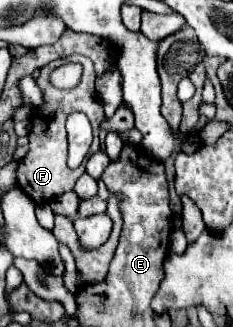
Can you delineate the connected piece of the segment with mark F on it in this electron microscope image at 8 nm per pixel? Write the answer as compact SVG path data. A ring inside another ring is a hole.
M71 55L65 59L57 59L40 70L40 77L36 79L36 85L40 87L40 91L44 93L44 103L40 107L34 109L34 115L30 115L30 123L32 129L28 133L28 153L22 161L18 161L18 183L20 189L34 201L34 203L44 203L44 201L52 201L54 197L58 197L58 193L66 193L74 189L74 183L78 181L78 177L84 173L86 167L86 159L82 161L82 165L78 169L70 169L66 165L68 159L68 137L66 137L66 117L70 111L84 111L92 123L94 129L94 143L90 147L88 157L100 149L100 141L98 141L98 129L100 123L106 119L104 115L104 105L100 103L100 99L96 99L96 73L94 73L94 65L92 61L84 55ZM62 61L82 63L84 71L82 71L82 83L78 89L72 91L56 91L50 85L50 73L62 65Z

